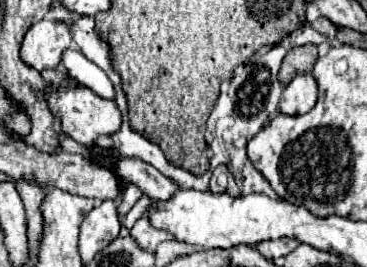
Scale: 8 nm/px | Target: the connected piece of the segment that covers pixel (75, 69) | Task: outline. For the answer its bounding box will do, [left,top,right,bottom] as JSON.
[61,48,115,98]

